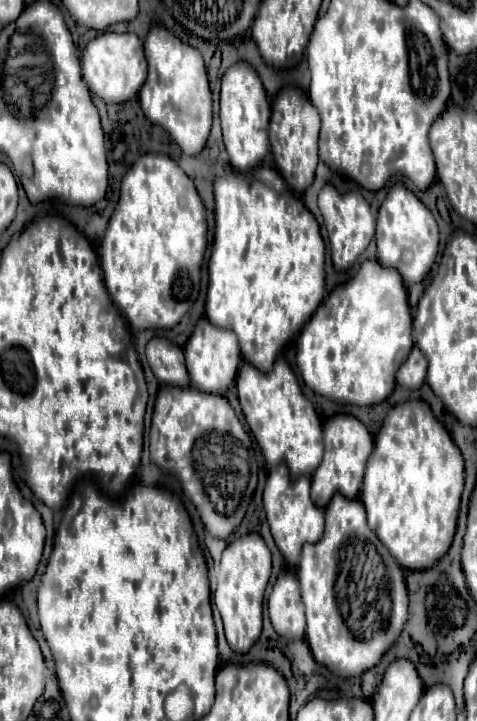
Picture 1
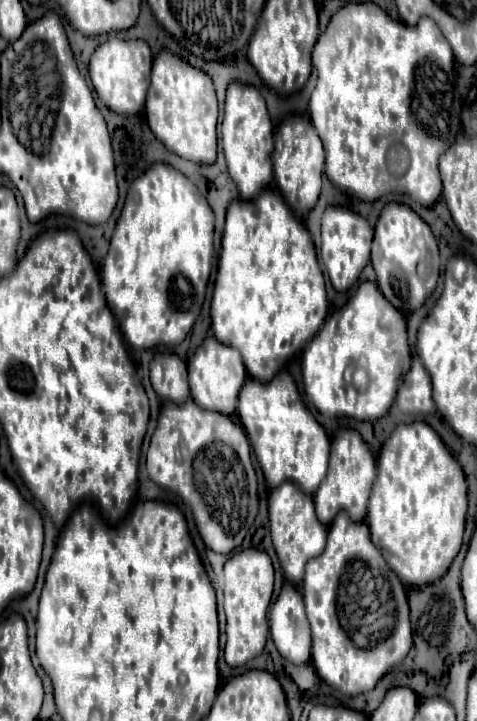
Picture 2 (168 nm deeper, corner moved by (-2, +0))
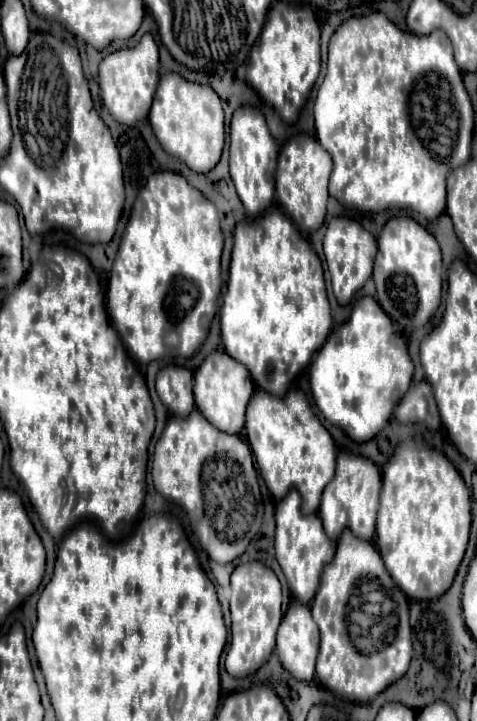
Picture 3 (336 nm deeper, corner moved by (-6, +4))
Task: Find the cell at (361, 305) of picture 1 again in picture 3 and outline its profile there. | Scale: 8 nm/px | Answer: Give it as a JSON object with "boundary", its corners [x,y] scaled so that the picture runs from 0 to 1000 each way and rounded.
{"boundary":[[[763,411],[742,422],[734,441],[721,449],[713,449],[704,458],[696,458],[696,463],[679,474],[679,483],[662,488],[650,505],[650,538],[654,538],[658,558],[667,569],[679,574],[679,580],[713,591],[738,610],[759,613],[784,607],[818,583],[822,569],[830,566],[830,560],[843,555],[843,549],[860,535],[864,516],[868,516],[868,505],[860,499],[847,466],[826,455],[822,444],[805,438],[797,422],[788,422],[780,411]]]}

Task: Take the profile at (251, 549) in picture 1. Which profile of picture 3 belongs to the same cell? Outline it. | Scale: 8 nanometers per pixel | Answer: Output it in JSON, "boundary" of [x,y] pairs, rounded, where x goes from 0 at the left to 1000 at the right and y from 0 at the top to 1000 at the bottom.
{"boundary":[[[512,779],[499,782],[486,793],[486,827],[482,827],[482,849],[486,849],[486,888],[474,907],[474,929],[478,935],[507,940],[516,935],[537,932],[574,902],[579,874],[591,860],[591,821],[587,804],[570,788],[549,779]]]}

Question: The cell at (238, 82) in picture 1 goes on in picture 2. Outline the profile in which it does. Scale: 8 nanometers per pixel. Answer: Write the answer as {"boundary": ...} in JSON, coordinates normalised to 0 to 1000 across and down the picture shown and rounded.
{"boundary":[[[482,117],[474,128],[470,169],[465,169],[465,202],[478,227],[478,241],[495,252],[503,275],[524,280],[570,252],[570,205],[574,175],[558,153],[558,141],[528,119]]]}

